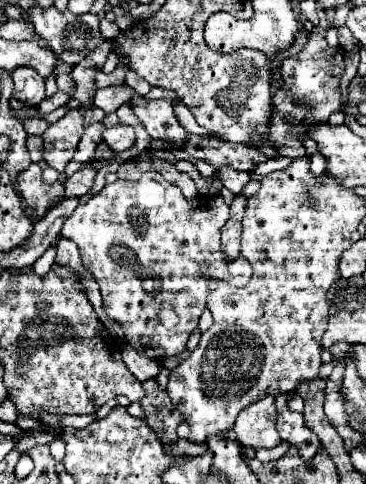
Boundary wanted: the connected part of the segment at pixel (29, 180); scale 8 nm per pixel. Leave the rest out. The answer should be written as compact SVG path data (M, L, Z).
M31 163L27 171L23 171L17 179L19 189L21 189L21 199L23 199L23 207L25 213L29 217L37 215L43 217L47 213L47 209L57 203L63 195L63 183L55 181L55 183L45 183L41 177L41 169L39 165Z

